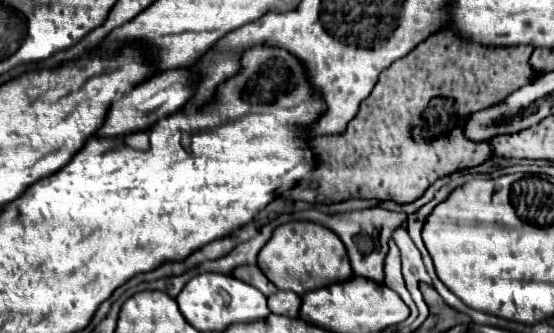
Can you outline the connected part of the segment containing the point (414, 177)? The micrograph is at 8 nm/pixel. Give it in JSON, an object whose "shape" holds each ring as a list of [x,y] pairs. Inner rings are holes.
{"shape":[[[454,30],[430,36],[408,56],[396,60],[380,74],[372,94],[360,104],[358,114],[348,122],[342,134],[312,140],[312,148],[318,154],[318,166],[312,172],[312,180],[300,182],[296,188],[286,192],[284,198],[312,204],[334,204],[350,198],[412,202],[420,198],[434,180],[486,162],[492,156],[490,140],[468,140],[464,136],[464,122],[474,112],[502,104],[512,92],[536,80],[538,72],[530,66],[532,50],[534,46],[482,46],[478,42],[464,40],[462,36],[454,34]],[[404,76],[412,76],[408,96],[404,92]]]}

